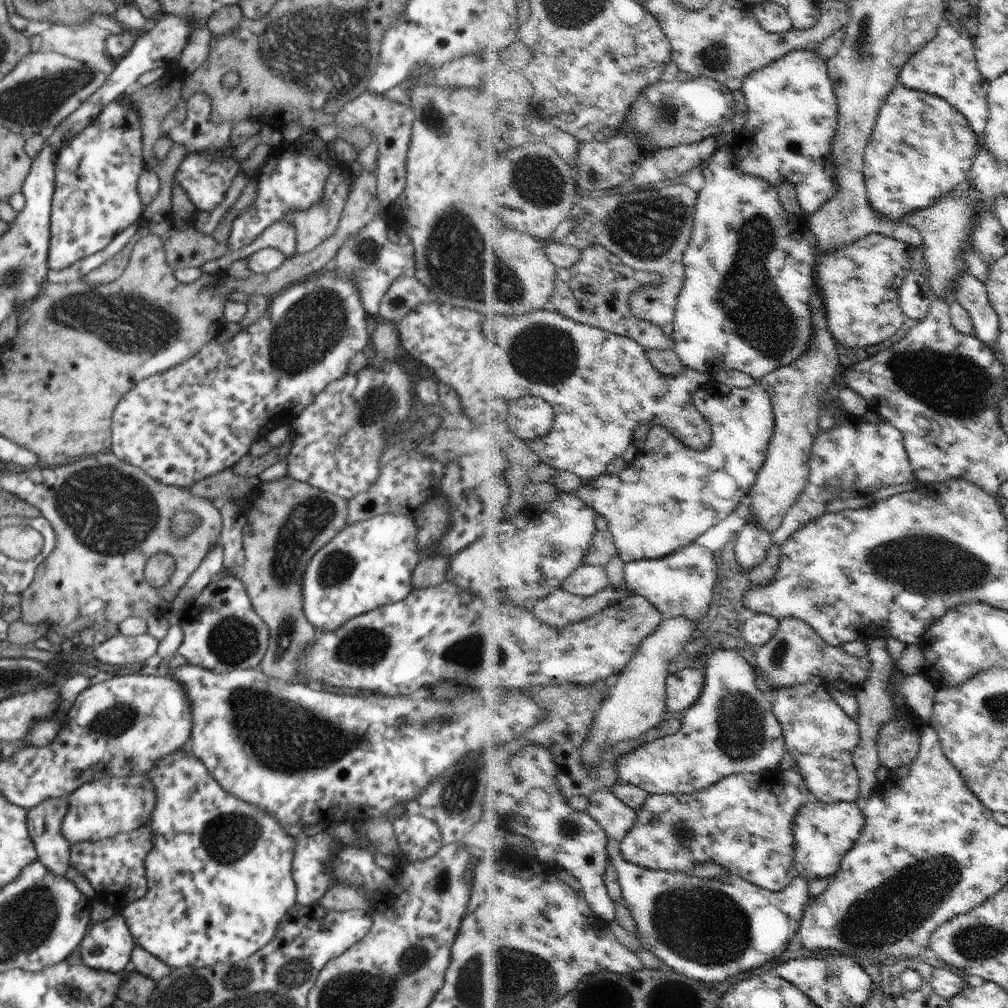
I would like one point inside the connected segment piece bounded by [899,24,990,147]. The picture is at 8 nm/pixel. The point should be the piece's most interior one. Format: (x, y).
(946, 67)

